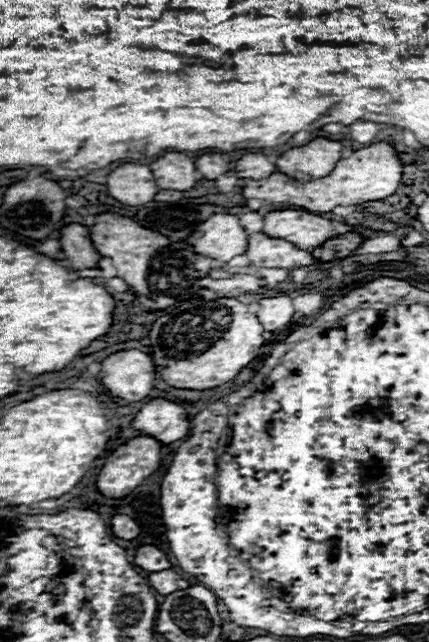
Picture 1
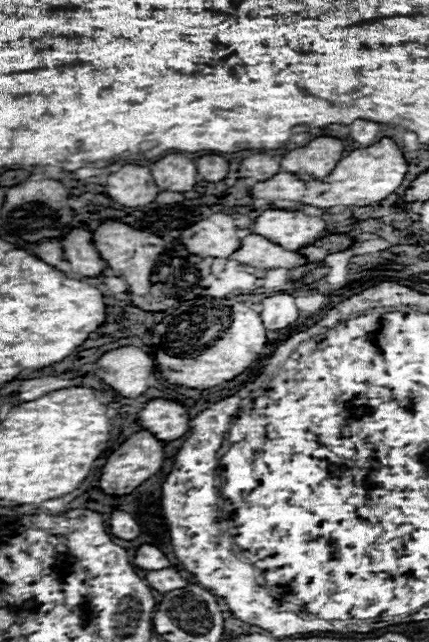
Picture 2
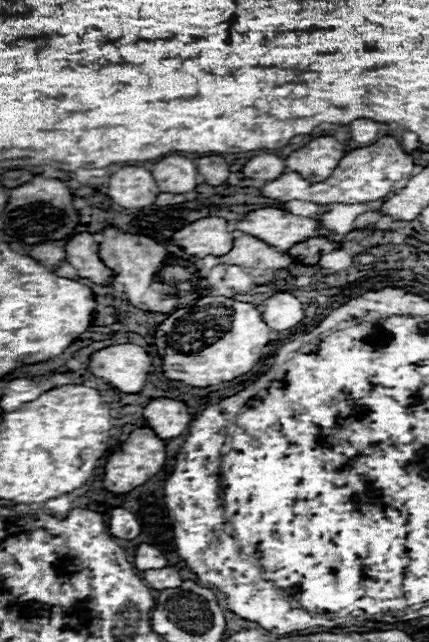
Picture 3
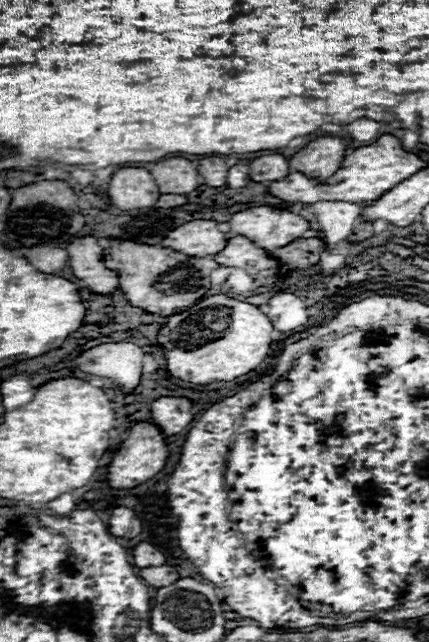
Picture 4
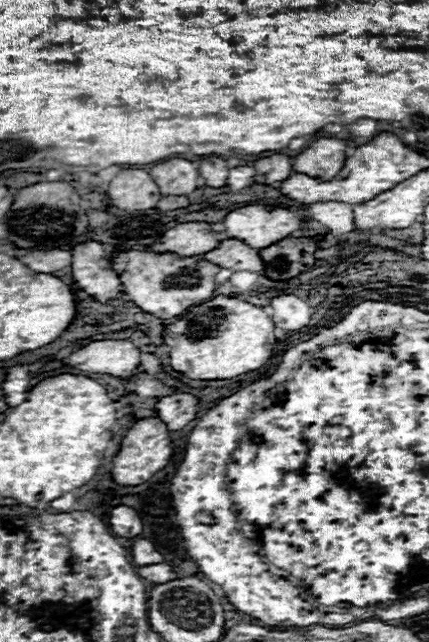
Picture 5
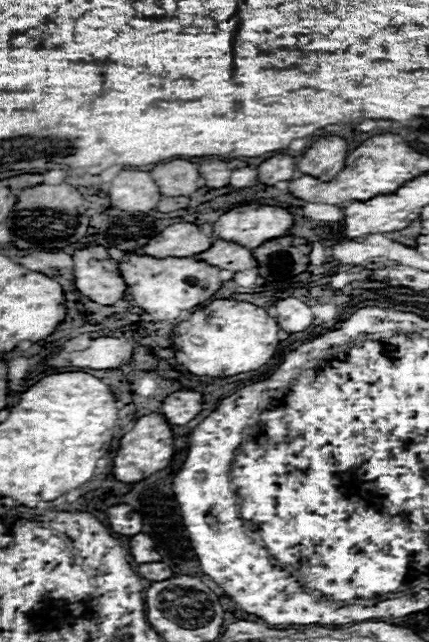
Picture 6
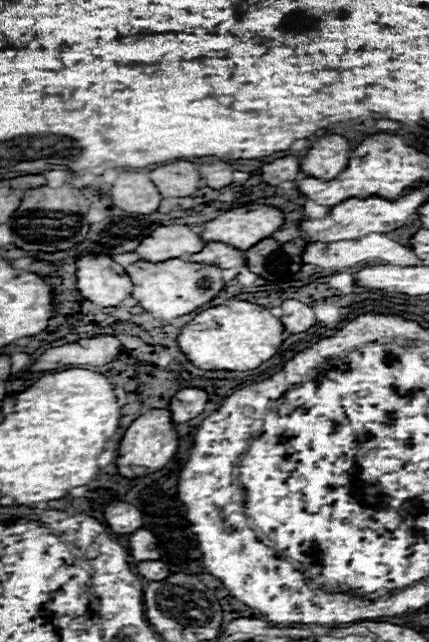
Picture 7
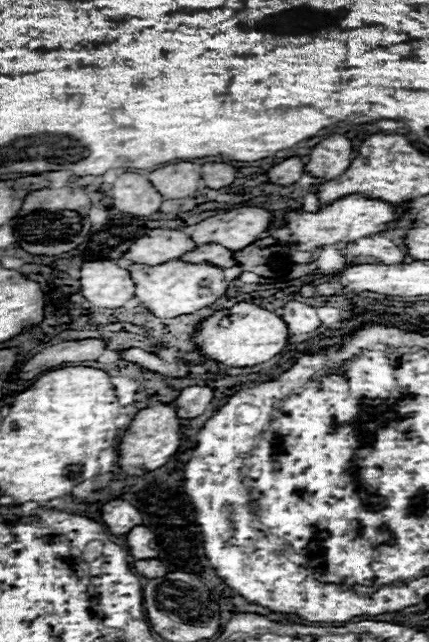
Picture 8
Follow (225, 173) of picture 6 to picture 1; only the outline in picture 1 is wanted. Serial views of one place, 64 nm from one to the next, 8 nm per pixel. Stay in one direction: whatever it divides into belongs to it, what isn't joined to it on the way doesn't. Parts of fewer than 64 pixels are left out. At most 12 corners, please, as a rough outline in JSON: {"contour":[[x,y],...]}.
{"contour":[[204,154],[196,170],[206,180],[216,180],[230,170],[220,154]]}

